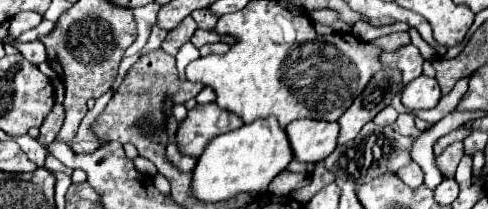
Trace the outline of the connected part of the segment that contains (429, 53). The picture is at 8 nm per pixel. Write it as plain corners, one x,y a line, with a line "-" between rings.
410,27
408,33
410,34
411,43
419,49
425,60
430,61
436,57
436,51
420,37
416,29

